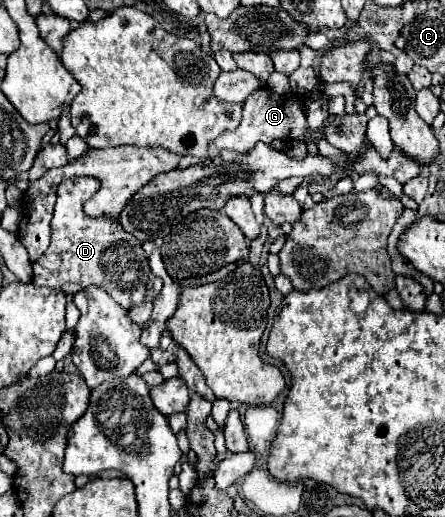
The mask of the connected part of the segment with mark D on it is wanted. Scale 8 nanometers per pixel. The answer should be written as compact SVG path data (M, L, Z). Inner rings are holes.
M70 177L58 187L58 201L52 219L52 241L50 247L32 263L32 283L60 289L68 295L78 293L90 285L104 287L108 295L130 309L146 299L146 283L150 277L148 257L142 251L142 243L122 231L118 221L98 217L90 219L82 213L82 203L98 191L98 181L88 177Z

